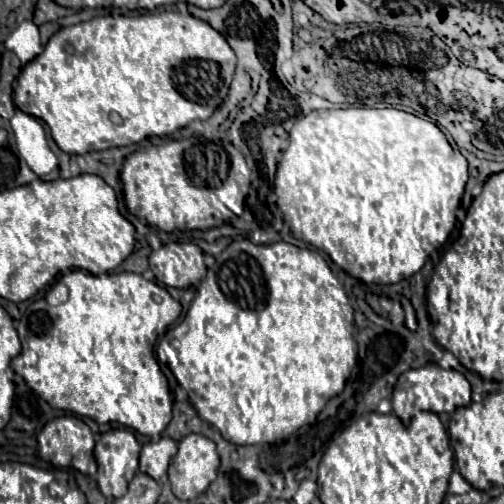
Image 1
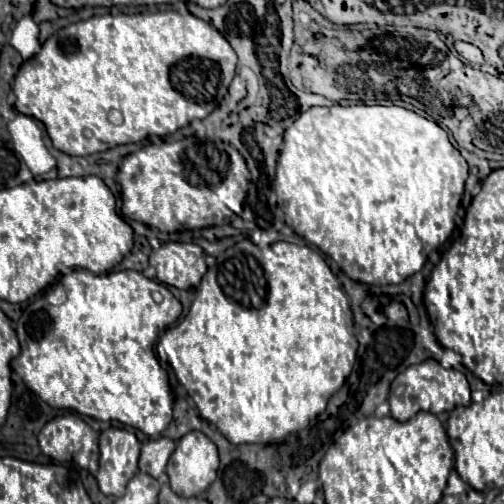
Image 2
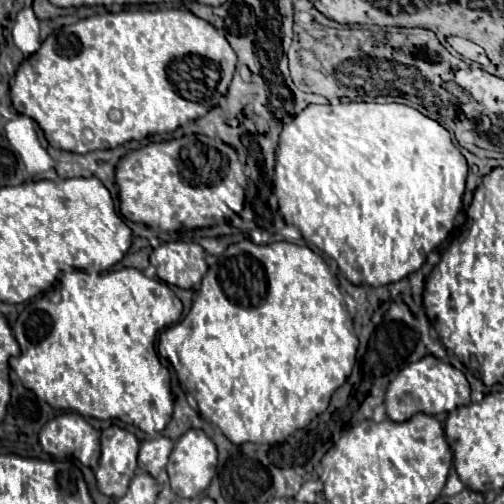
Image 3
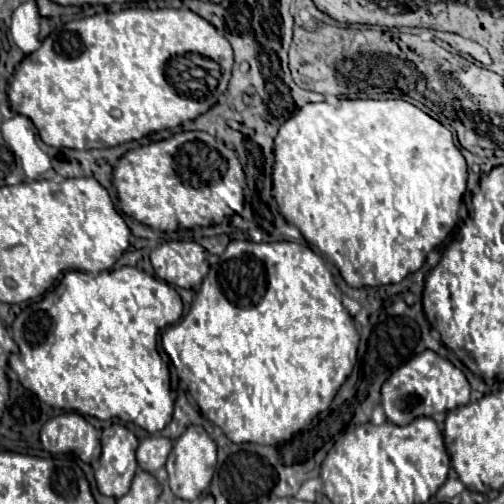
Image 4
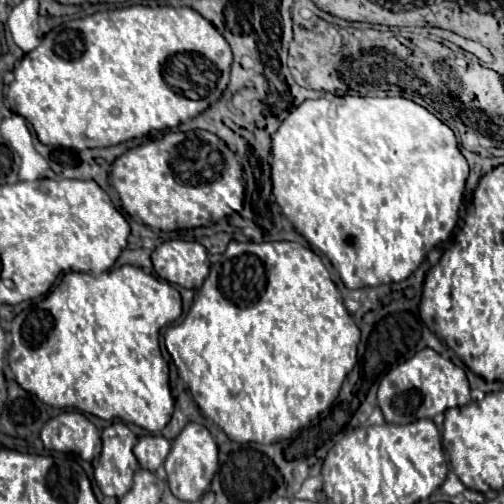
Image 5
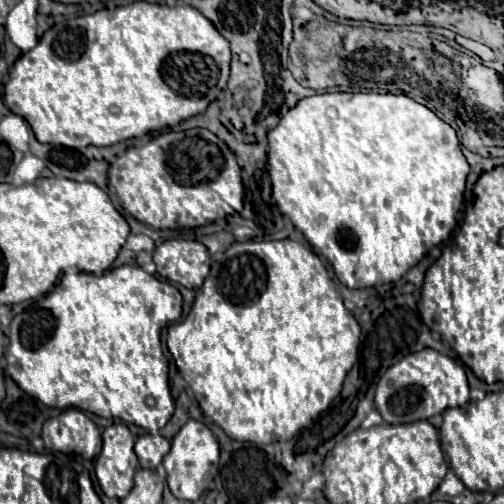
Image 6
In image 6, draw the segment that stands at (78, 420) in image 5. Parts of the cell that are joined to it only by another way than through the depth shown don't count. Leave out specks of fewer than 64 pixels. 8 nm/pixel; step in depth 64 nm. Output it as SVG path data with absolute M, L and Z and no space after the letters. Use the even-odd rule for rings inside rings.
M76 408L66 409L57 417L47 420L43 425L41 436L47 449L68 454L76 452L88 460L99 454L102 446L100 429L84 412Z

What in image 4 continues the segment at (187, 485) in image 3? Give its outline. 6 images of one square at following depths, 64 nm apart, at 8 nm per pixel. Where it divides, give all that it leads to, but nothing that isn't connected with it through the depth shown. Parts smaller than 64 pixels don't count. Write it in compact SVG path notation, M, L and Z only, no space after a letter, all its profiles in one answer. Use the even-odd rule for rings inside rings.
M188 426L188 430L174 442L174 448L166 462L170 490L178 498L184 498L184 500L198 498L210 486L216 464L217 446L214 444L214 440L206 434L206 430L202 426Z

